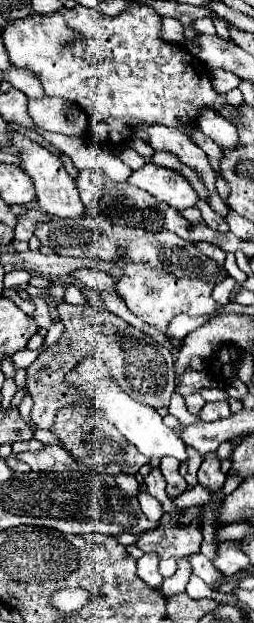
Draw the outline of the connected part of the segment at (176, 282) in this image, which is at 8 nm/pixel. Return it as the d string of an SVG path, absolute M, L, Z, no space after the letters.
M119 259L117 267L121 269L121 275L113 277L113 279L117 285L119 297L125 301L125 305L129 307L129 311L133 315L137 315L143 323L161 331L175 351L179 351L183 345L183 341L167 335L167 327L175 315L187 313L187 315L195 315L195 317L215 317L223 309L223 305L217 303L211 295L213 287L215 287L215 283L211 283L211 281L191 279L191 277L175 277L173 273L167 273L167 271L161 273L157 269L151 269L151 265L139 263L139 261Z

